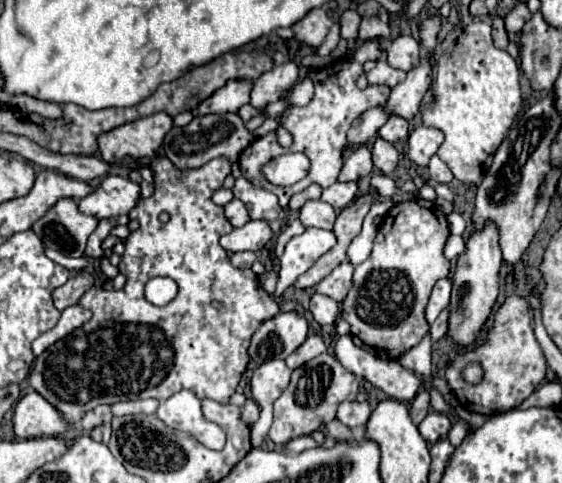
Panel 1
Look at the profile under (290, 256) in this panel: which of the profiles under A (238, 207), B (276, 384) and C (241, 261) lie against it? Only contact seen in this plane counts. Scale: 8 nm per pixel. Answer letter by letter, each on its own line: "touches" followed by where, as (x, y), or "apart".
A: apart
B: apart
C: apart

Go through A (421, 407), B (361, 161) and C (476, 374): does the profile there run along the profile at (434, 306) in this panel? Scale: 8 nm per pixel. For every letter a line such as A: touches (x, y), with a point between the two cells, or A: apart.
A: apart
B: apart
C: apart

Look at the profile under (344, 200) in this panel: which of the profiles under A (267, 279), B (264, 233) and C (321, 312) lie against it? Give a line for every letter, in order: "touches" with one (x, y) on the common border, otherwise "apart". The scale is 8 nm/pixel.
A: apart
B: apart
C: apart

